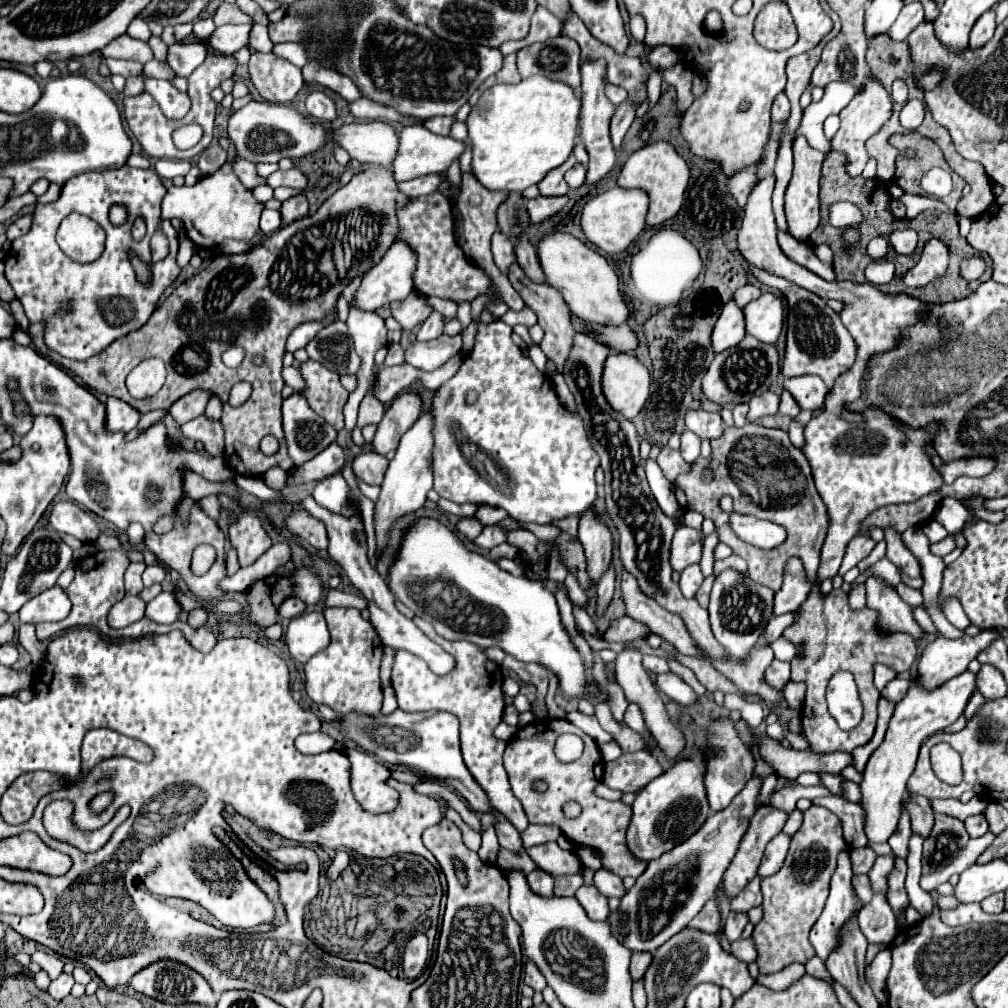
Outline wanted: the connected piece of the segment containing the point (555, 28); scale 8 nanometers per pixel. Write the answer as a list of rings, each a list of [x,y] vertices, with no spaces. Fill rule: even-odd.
[[[537,7],[537,11],[533,13],[533,19],[531,19],[531,31],[529,31],[529,37],[523,39],[523,41],[517,41],[515,45],[511,45],[513,51],[521,49],[523,45],[527,43],[535,43],[535,41],[545,41],[549,37],[557,37],[557,35],[563,35],[563,25],[561,21],[557,21],[557,17],[553,17],[553,13],[549,13],[545,7]]]

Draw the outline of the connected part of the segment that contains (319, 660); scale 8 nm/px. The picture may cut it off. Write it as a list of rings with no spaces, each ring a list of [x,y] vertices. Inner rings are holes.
[[[327,607],[323,611],[325,621],[331,631],[331,643],[317,655],[313,655],[305,665],[305,689],[313,703],[327,705],[341,715],[359,713],[375,717],[381,711],[381,683],[379,683],[379,665],[381,665],[381,639],[373,625],[361,617],[357,609],[349,607]]]

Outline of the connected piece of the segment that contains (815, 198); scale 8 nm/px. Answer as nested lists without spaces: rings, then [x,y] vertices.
[[[803,135],[795,139],[793,155],[795,155],[795,169],[793,169],[793,179],[785,193],[785,213],[787,213],[789,233],[799,241],[807,241],[809,235],[819,225],[819,171],[821,171],[825,155],[821,151],[813,151],[813,147],[809,147]]]

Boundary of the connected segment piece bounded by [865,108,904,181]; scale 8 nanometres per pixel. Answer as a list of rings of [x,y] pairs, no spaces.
[[[894,108],[891,119],[889,119],[873,137],[869,137],[867,143],[865,143],[865,149],[867,149],[869,159],[875,159],[875,161],[877,161],[877,179],[879,179],[879,181],[889,181],[889,179],[893,179],[895,147],[891,147],[887,139],[889,139],[893,133],[904,132],[899,122],[899,113],[900,111]]]

